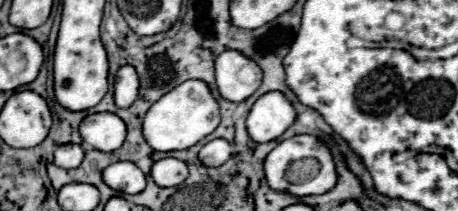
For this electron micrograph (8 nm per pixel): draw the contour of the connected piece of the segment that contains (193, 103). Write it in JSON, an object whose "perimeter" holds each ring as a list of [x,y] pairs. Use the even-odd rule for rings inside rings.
{"perimeter":[[[184,81],[174,87],[162,99],[158,99],[146,113],[142,123],[142,133],[146,143],[154,151],[174,151],[174,149],[190,149],[200,139],[210,135],[220,123],[220,107],[212,97],[208,85],[204,81]]]}

